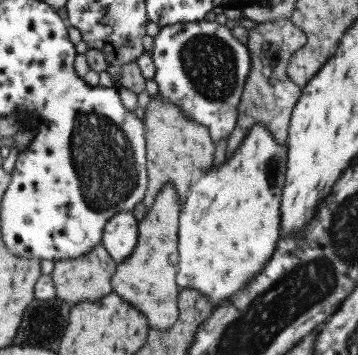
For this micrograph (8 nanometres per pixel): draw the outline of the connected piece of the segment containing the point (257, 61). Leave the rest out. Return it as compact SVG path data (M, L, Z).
M280 17L275 21L257 23L247 29L245 47L248 51L250 68L237 104L236 124L226 138L226 159L231 157L254 123L262 123L277 143L285 144L292 108L301 91L301 88L287 77L285 68L292 53L304 43L305 34L294 26L289 18Z

